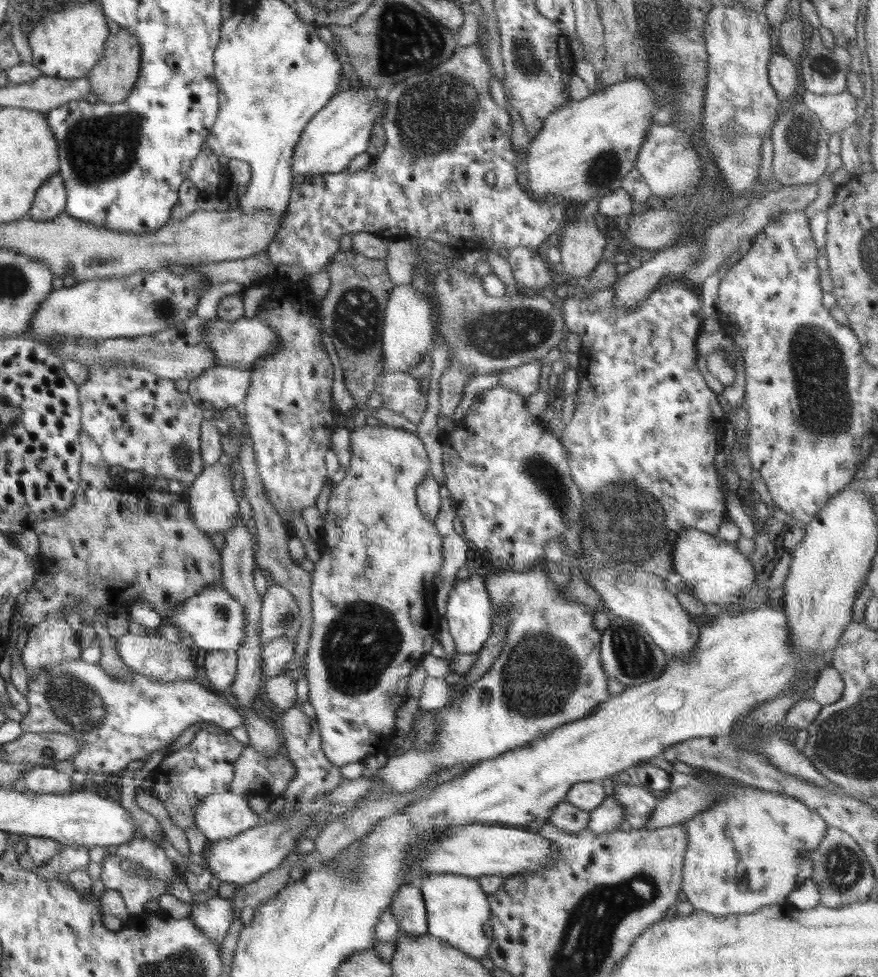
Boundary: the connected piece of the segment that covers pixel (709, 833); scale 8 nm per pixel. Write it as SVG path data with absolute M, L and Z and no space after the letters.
M716 784L716 786L721 788L719 800L717 800L713 806L709 806L709 808L700 812L700 814L685 820L683 823L687 842L686 855L684 855L683 863L681 891L686 895L686 900L690 901L695 911L704 911L716 917L752 914L752 912L758 912L760 908L783 903L787 896L794 892L796 888L802 886L806 880L811 879L813 874L813 862L810 860L810 854L819 848L820 841L825 837L828 824L824 822L824 819L815 810L808 808L803 802L792 798L792 796L772 793L762 789L752 789L750 785L746 785L744 789L737 789L735 785L723 787Z

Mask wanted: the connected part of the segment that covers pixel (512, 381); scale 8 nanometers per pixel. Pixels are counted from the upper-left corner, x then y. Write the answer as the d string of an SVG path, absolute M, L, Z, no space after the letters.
M535 360L517 368L500 370L500 373L495 374L498 386L528 398L539 390L541 366L542 362Z

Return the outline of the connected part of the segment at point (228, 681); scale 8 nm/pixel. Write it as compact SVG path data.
M234 650L208 651L204 670L215 691L227 693L237 673L237 653Z

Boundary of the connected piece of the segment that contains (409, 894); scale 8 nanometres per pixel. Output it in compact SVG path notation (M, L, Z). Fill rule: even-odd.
M418 884L402 886L391 903L388 911L398 921L400 932L403 931L409 936L427 934L427 911Z

